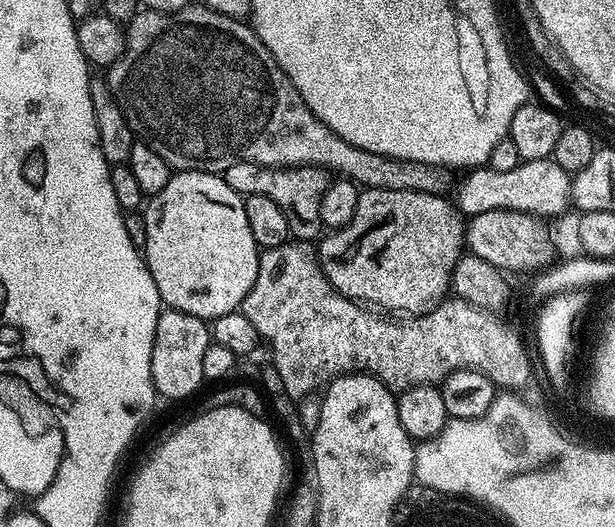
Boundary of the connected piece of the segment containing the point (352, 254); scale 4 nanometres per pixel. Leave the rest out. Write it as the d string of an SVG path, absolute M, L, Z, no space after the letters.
M390 190L386 198L380 198L380 201L371 200L368 196L371 195L361 194L358 198L354 218L350 218L348 224L329 231L328 237L325 235L319 241L318 259L324 277L337 292L353 302L363 302L380 310L393 308L396 314L423 314L430 311L449 295L452 269L466 244L466 224L461 213L449 201L448 205L443 195L430 192Z

